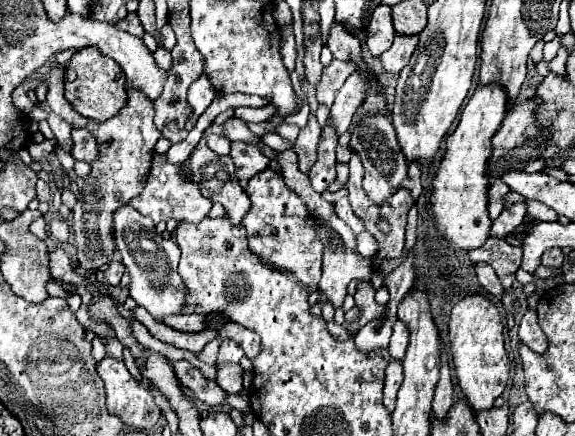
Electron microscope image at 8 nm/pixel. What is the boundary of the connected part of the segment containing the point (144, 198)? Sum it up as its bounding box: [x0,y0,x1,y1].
[129,153,213,223]

